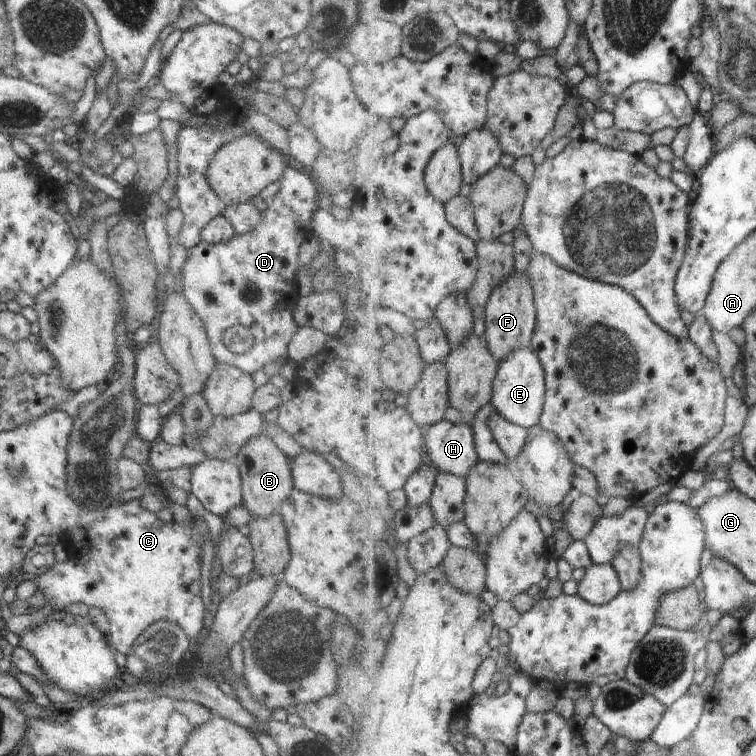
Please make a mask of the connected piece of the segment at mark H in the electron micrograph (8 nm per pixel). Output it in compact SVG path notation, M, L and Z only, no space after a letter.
M445 419L426 434L425 446L441 473L468 478L481 460L475 431L467 423L452 424Z

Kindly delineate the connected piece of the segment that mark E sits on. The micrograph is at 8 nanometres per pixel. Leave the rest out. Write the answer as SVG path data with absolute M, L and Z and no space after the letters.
M521 347L501 362L492 404L506 419L527 430L541 424L547 406L547 372L532 347Z

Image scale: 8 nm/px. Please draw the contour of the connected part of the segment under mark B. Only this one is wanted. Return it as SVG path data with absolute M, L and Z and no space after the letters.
M266 433L252 438L240 450L239 454L232 456L227 461L239 471L242 505L254 519L267 518L275 513L280 514L283 503L295 489L289 461L290 459L283 454Z

